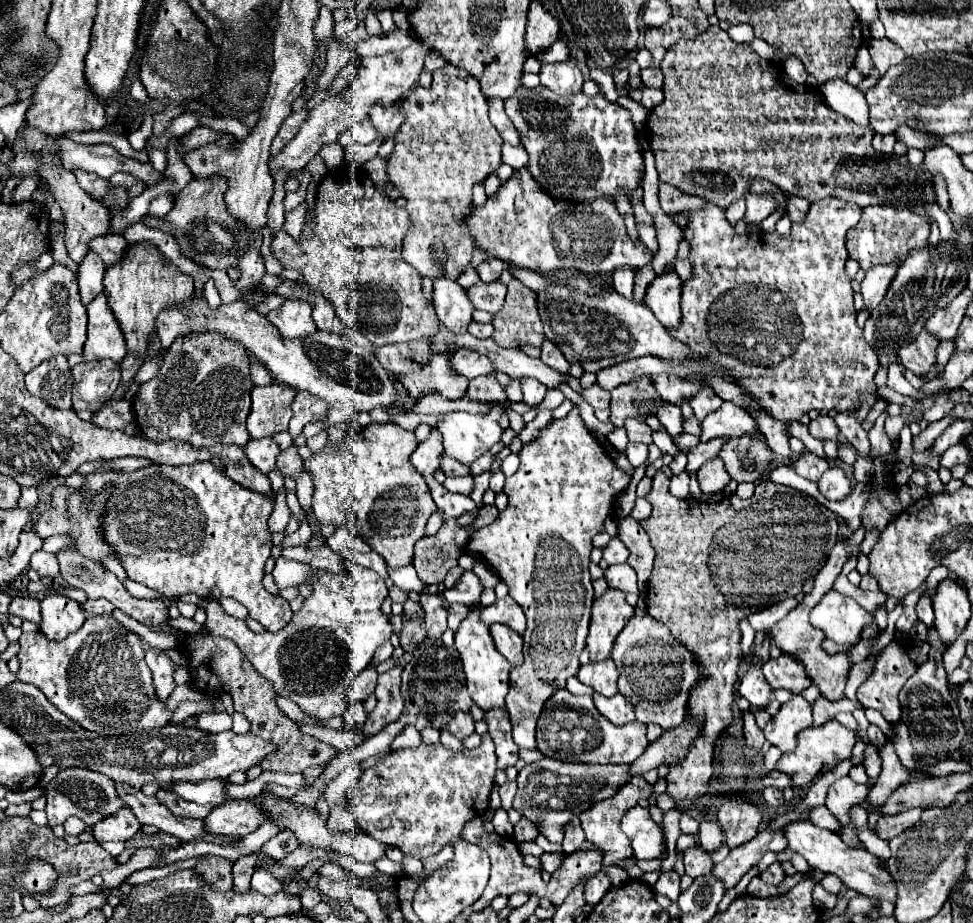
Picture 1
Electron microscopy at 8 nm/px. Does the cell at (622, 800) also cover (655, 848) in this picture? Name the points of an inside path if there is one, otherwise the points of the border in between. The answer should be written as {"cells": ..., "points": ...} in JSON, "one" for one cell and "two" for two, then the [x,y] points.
{"cells":"two","points":[[633,857],[633,848],[631,842],[621,829],[621,819],[633,807],[636,807],[639,804]]}

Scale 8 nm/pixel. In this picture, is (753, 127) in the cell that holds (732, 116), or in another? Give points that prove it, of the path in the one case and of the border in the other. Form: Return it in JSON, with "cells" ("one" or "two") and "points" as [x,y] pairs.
{"cells":"one","points":[[740,124]]}

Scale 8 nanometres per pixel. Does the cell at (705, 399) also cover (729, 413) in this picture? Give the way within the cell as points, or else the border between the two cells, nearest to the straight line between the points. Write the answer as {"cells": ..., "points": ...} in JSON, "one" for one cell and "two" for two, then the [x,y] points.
{"cells":"two","points":[[701,424],[711,413],[714,413],[714,410],[720,409],[724,401]]}

